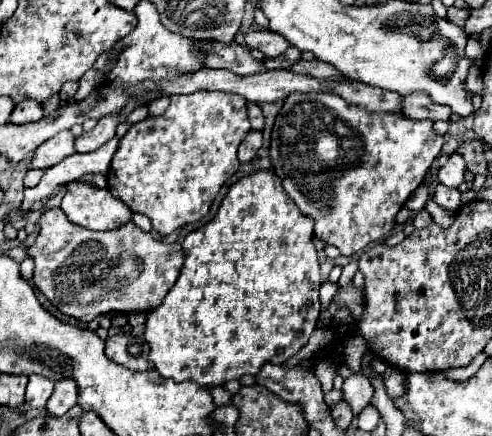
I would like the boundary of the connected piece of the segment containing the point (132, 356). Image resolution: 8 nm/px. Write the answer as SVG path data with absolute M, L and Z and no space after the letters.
M115 334L107 338L105 354L115 364L121 364L131 370L151 370L153 362L149 362L149 344L143 336L133 334Z

